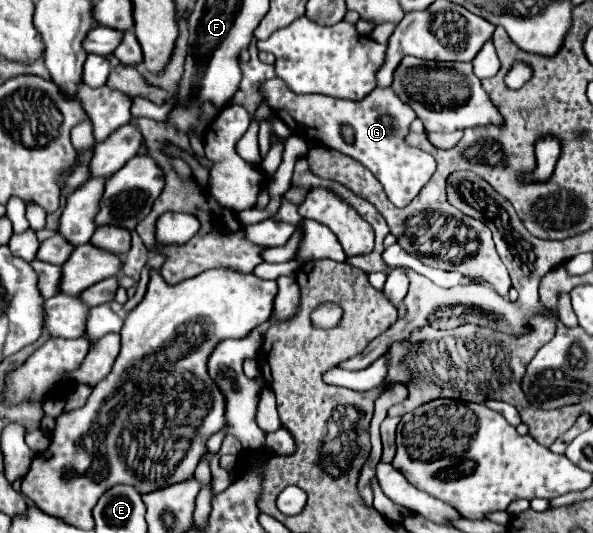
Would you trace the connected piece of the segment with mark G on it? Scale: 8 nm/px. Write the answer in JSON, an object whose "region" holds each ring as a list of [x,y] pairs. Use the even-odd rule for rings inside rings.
{"region":[[[273,78],[265,82],[263,96],[269,102],[271,110],[279,118],[283,118],[283,122],[291,128],[293,134],[305,138],[311,144],[319,144],[337,150],[341,154],[347,154],[357,162],[361,162],[363,166],[367,166],[373,172],[373,176],[383,184],[387,198],[395,206],[407,206],[419,194],[419,190],[429,182],[429,178],[436,170],[437,163],[430,154],[405,142],[409,126],[417,116],[409,108],[409,104],[399,100],[399,96],[393,92],[391,86],[375,88],[363,100],[351,102],[321,94],[307,94],[307,96],[295,94],[293,90],[287,88],[287,84],[281,78]],[[339,124],[349,124],[355,128],[353,144],[347,144],[341,138]]]}

